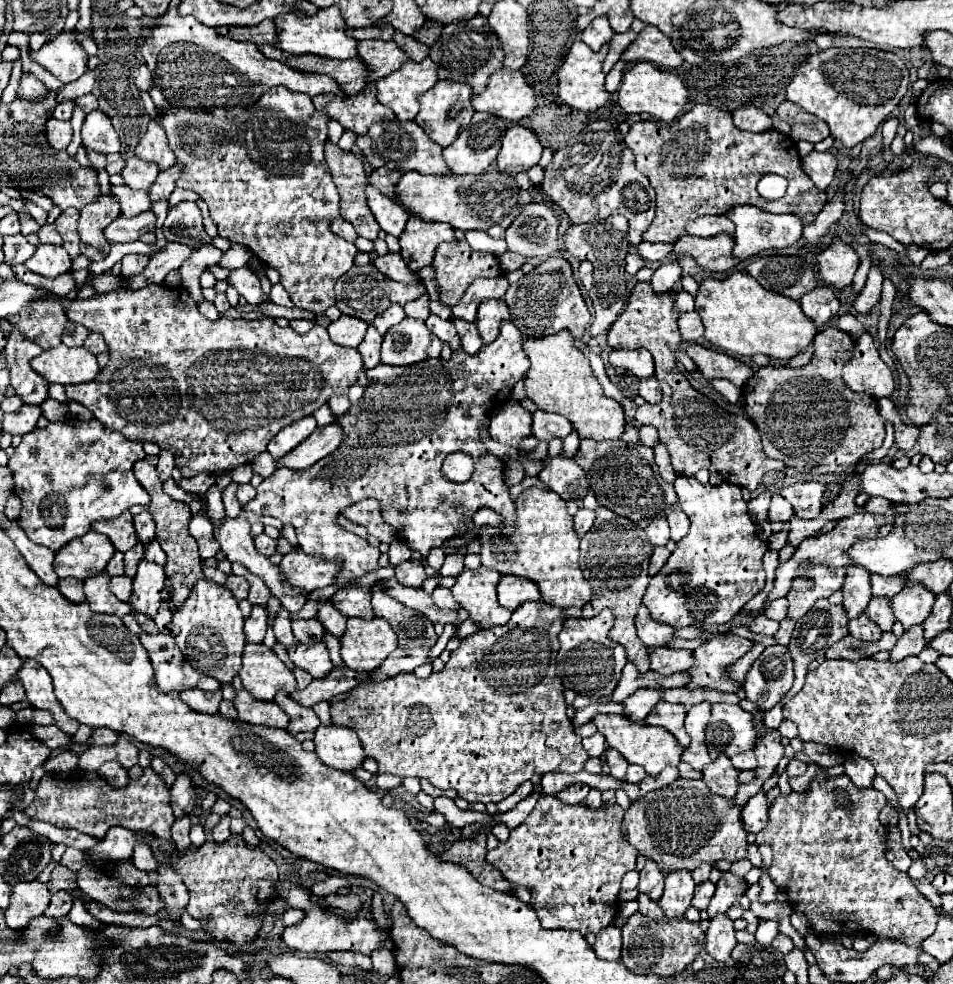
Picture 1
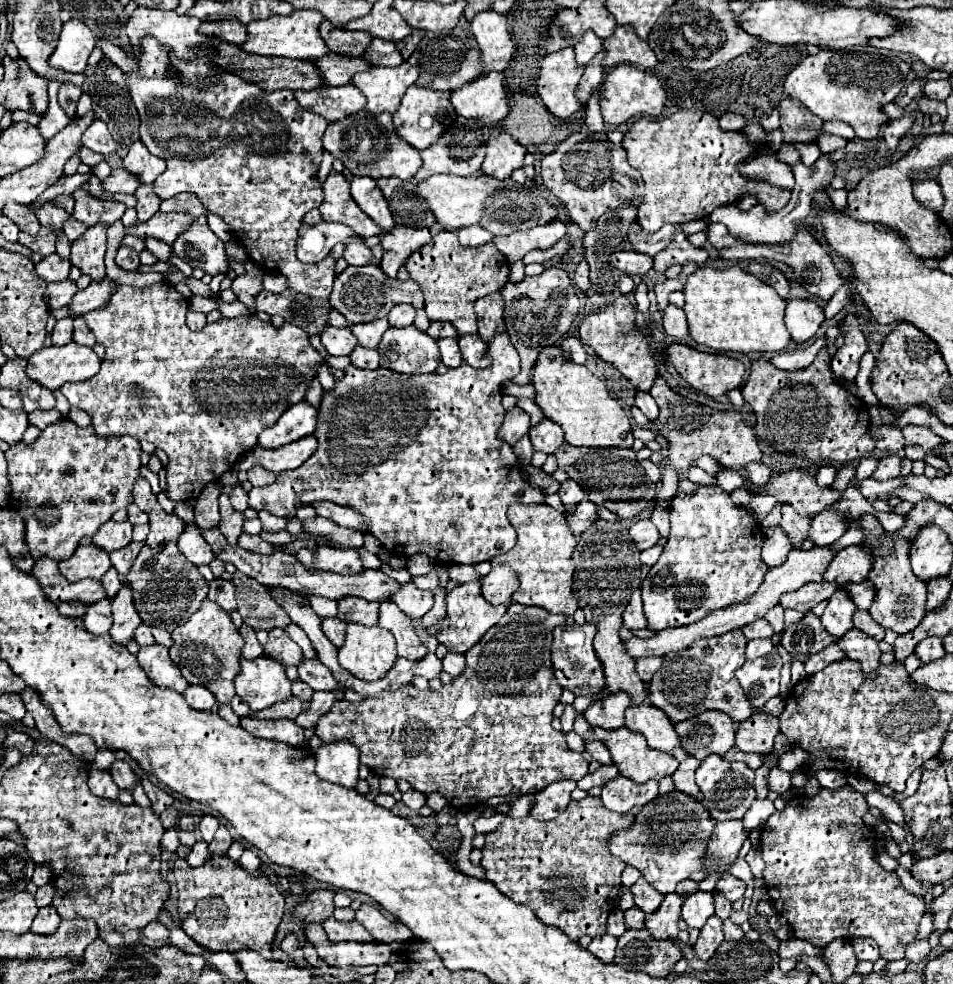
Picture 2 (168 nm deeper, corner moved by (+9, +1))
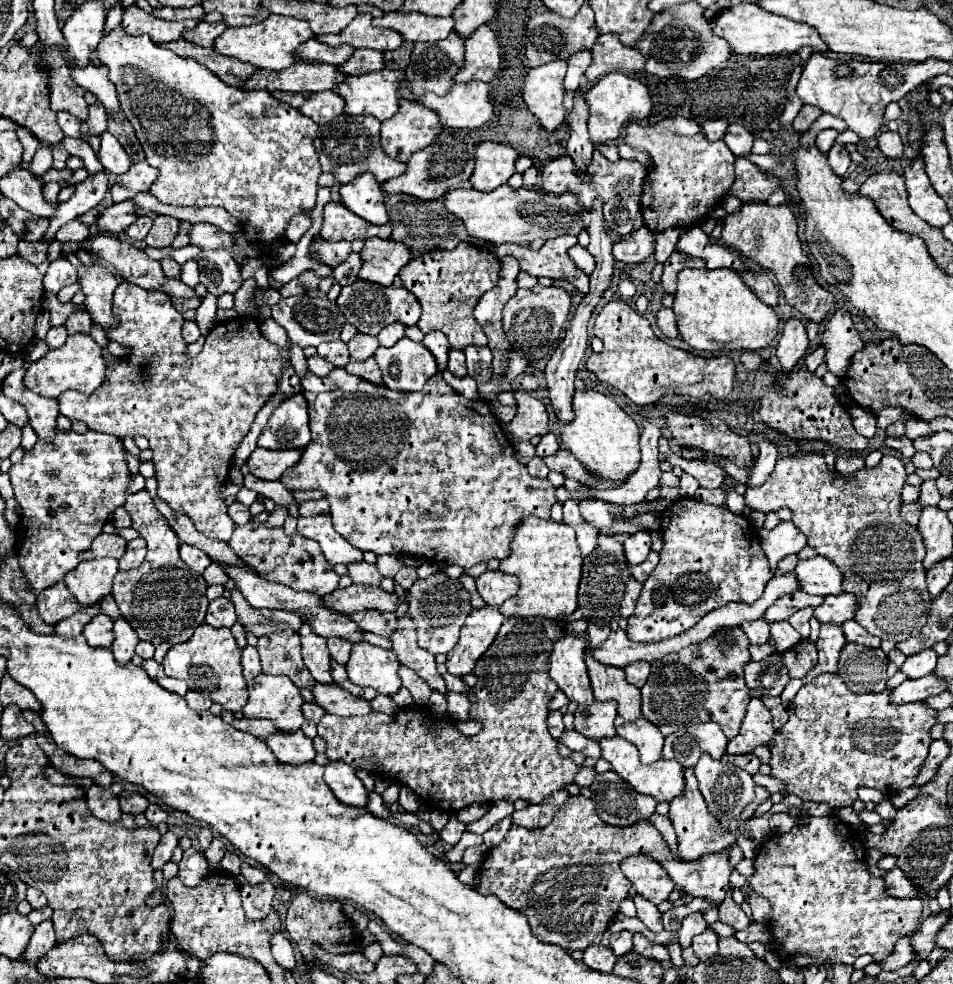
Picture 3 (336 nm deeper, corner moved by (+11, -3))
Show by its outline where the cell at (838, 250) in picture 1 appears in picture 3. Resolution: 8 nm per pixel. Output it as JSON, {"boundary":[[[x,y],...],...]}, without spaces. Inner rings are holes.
{"boundary":[[[745,202],[737,212],[727,214],[721,240],[741,256],[751,258],[763,268],[771,270],[777,276],[779,288],[785,294],[787,304],[797,308],[807,320],[821,322],[825,314],[833,310],[835,298],[813,278],[811,268],[807,266],[805,252],[801,250],[801,242],[797,238],[797,220],[785,204],[769,206],[765,202]]]}

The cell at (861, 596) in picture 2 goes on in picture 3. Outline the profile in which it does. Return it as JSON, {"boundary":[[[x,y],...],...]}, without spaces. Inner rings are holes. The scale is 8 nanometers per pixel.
{"boundary":[[[841,592],[837,596],[825,596],[825,602],[815,608],[815,618],[821,624],[837,624],[841,626],[843,622],[851,620],[857,610],[857,600],[855,596]]]}

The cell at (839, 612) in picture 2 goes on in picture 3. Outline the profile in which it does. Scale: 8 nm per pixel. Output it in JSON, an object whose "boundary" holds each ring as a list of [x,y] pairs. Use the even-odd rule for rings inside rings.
{"boundary":[[[821,624],[821,634],[817,640],[817,650],[819,650],[819,662],[817,666],[805,676],[805,682],[809,682],[811,678],[819,676],[821,672],[831,672],[837,674],[837,660],[839,660],[839,652],[845,646],[845,636],[841,626],[835,624]]]}

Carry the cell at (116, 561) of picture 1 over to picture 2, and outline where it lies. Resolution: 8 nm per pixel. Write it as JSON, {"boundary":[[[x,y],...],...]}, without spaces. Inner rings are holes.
{"boundary":[[[111,566],[111,570],[105,574],[105,578],[101,578],[101,582],[103,582],[103,586],[107,588],[107,594],[109,594],[109,598],[113,598],[115,594],[117,594],[117,590],[119,590],[119,586],[121,586],[121,580],[119,580],[119,576],[117,576],[117,570]]]}

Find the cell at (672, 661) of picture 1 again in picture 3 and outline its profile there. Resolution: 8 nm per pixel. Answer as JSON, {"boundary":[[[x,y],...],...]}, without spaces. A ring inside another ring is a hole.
{"boundary":[[[635,662],[635,664],[629,664],[629,666],[625,668],[625,680],[627,680],[629,684],[635,684],[635,686],[641,688],[641,686],[645,684],[647,676],[649,676],[649,668],[651,668],[649,662]]]}

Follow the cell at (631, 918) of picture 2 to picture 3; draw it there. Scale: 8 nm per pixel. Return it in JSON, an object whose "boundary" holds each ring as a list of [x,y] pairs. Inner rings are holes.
{"boundary":[[[615,932],[615,934],[611,934],[611,942],[609,942],[609,946],[611,946],[611,950],[613,950],[613,954],[615,954],[617,958],[623,956],[627,950],[633,948],[631,938],[633,938],[631,932]]]}

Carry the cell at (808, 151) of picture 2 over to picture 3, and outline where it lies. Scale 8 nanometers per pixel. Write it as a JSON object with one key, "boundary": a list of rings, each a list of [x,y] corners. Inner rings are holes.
{"boundary":[[[823,130],[823,132],[819,132],[815,144],[817,144],[817,148],[821,152],[827,152],[835,144],[835,138],[837,138],[837,132],[835,130]]]}

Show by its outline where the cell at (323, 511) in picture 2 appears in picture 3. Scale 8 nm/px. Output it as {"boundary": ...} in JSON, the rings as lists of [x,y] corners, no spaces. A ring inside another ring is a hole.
{"boundary":[[[325,498],[299,504],[299,516],[315,516],[315,514],[327,514],[327,512],[329,512],[329,504]]]}

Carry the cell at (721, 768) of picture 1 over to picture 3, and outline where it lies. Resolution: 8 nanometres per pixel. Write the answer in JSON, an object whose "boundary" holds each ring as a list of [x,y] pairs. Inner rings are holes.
{"boundary":[[[703,754],[697,762],[697,766],[693,768],[695,778],[699,780],[699,790],[707,802],[709,812],[725,826],[729,828],[733,834],[737,834],[737,818],[741,814],[741,810],[753,800],[755,792],[755,782],[751,778],[751,774],[743,772],[741,768],[735,768],[733,764],[723,764],[715,758],[711,758],[709,754]]]}

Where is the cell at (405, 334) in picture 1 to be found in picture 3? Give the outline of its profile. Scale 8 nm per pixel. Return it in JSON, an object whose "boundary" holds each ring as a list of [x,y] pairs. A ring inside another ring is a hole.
{"boundary":[[[401,338],[393,348],[379,348],[375,360],[383,372],[383,384],[395,392],[417,392],[437,374],[433,354],[409,338]]]}

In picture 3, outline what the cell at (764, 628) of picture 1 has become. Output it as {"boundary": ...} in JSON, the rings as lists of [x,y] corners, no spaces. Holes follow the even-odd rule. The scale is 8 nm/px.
{"boundary":[[[761,618],[761,620],[753,620],[753,622],[743,622],[741,628],[745,630],[745,634],[749,636],[751,644],[765,644],[771,638],[769,632],[769,624]]]}

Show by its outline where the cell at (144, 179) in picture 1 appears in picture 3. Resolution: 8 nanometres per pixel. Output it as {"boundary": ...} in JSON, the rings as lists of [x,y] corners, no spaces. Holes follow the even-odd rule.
{"boundary":[[[99,172],[95,176],[87,176],[83,182],[75,184],[75,194],[67,202],[61,202],[55,208],[55,216],[51,216],[49,228],[41,240],[53,242],[57,230],[63,224],[67,224],[67,222],[83,216],[87,210],[95,208],[103,200],[107,190],[109,190],[109,186],[107,186],[107,174],[105,172]]]}

